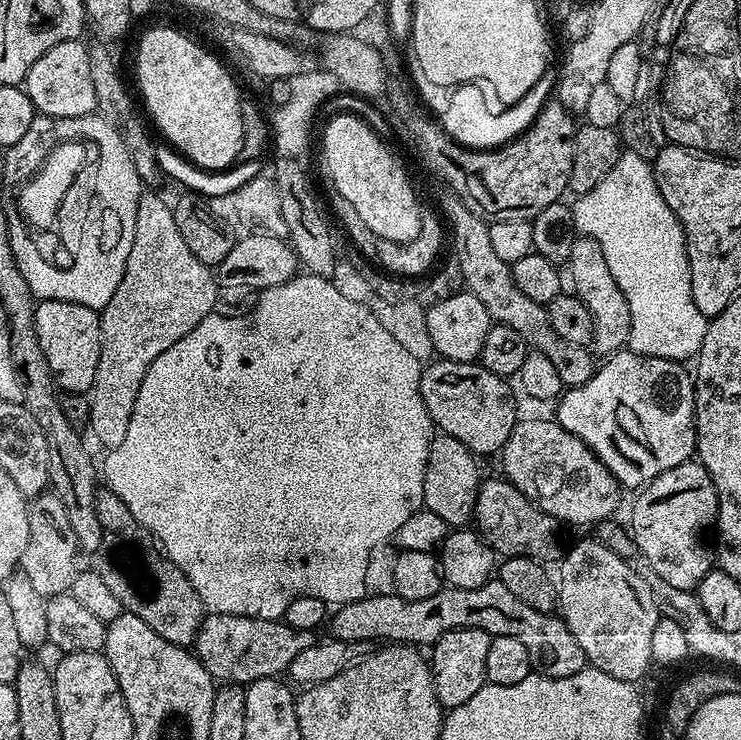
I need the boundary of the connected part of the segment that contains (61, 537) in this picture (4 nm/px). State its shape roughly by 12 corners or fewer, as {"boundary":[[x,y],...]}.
{"boundary":[[28,505],[19,571],[46,598],[71,593],[82,556],[66,506]]}

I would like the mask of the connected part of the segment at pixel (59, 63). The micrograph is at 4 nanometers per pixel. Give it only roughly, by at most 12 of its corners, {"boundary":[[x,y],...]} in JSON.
{"boundary":[[58,42],[22,87],[39,115],[96,112],[89,45]]}

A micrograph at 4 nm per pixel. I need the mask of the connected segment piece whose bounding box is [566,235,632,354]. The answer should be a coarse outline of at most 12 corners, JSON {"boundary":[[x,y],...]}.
{"boundary":[[577,235],[566,265],[590,310],[597,353],[619,352],[630,306],[594,238]]}

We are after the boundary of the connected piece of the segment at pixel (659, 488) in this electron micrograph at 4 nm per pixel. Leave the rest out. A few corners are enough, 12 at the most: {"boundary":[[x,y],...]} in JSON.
{"boundary":[[699,462],[639,489],[632,541],[670,586],[714,568],[716,487]]}

